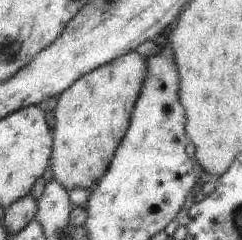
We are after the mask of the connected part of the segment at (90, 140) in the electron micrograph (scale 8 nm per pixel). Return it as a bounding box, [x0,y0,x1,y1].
[50,50,146,191]

